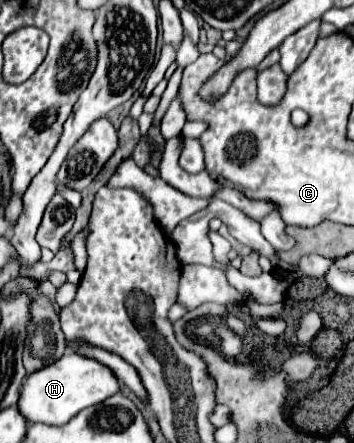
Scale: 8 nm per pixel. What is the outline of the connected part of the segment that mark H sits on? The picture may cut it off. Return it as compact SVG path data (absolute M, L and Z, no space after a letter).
M68 353L62 359L58 359L56 363L52 363L44 369L32 373L30 377L26 377L24 387L20 391L20 399L18 399L18 409L32 423L64 425L66 421L70 421L70 417L76 417L82 409L92 407L96 403L102 403L116 393L120 393L120 381L114 377L114 371L110 367L102 365L100 361L94 361L92 357L80 357L80 353Z

